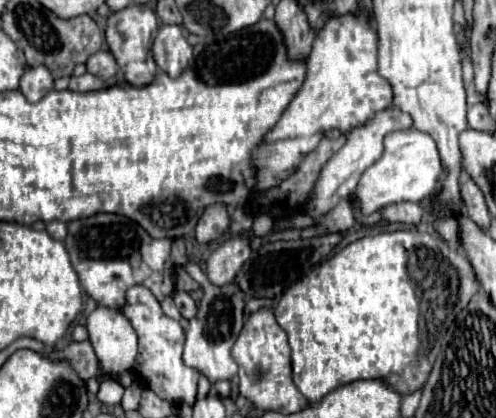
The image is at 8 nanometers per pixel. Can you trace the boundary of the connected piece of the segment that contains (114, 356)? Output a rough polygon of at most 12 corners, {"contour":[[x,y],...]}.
{"contour":[[96,307],[86,327],[102,371],[132,369],[138,337],[122,311]]}

